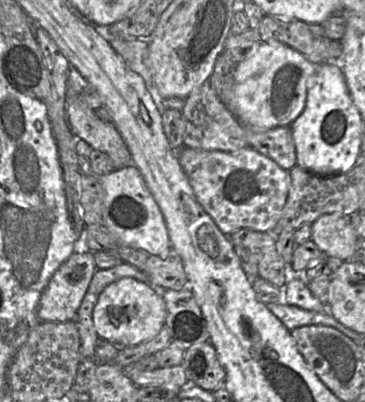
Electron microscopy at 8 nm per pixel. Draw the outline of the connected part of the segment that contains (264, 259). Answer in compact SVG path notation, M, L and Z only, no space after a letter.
M242 228L227 236L233 245L242 246L257 257L258 277L284 289L286 264L277 251L277 235Z

